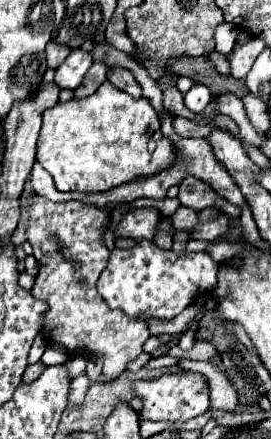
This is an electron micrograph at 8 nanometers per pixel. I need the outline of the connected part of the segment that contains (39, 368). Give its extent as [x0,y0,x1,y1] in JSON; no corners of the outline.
[23,362,47,382]

